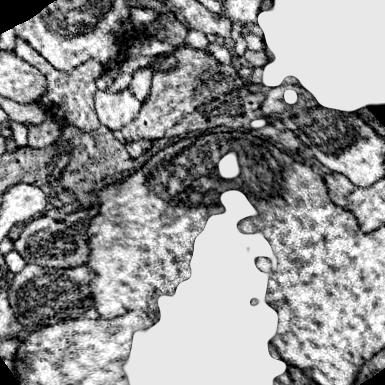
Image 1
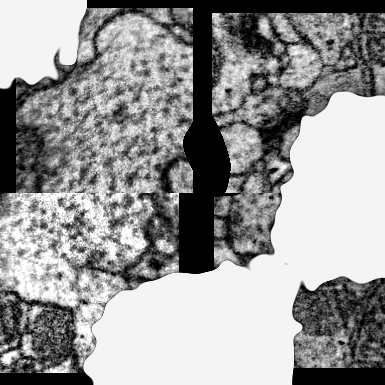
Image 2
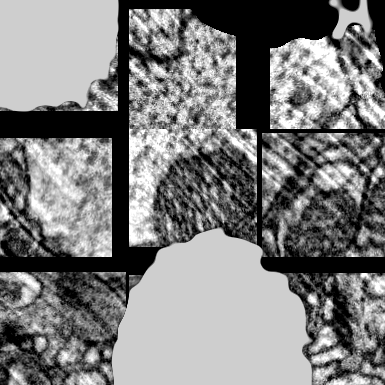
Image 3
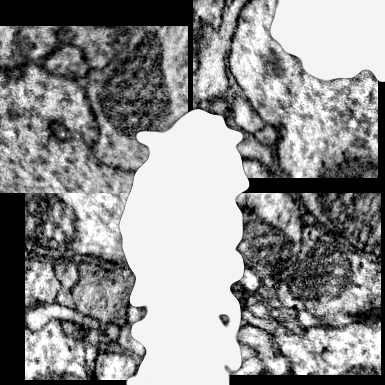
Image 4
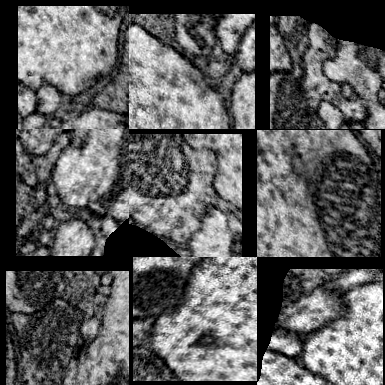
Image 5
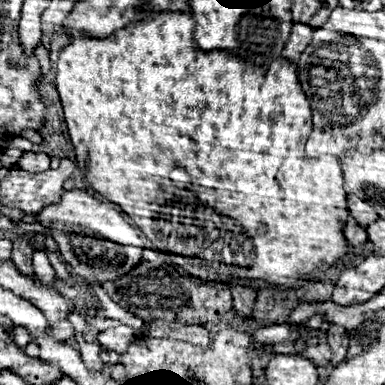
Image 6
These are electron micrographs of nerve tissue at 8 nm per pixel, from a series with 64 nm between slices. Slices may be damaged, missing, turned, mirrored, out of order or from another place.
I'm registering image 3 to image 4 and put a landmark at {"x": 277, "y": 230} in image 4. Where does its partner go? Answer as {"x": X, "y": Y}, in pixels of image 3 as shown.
{"x": 294, "y": 228}

